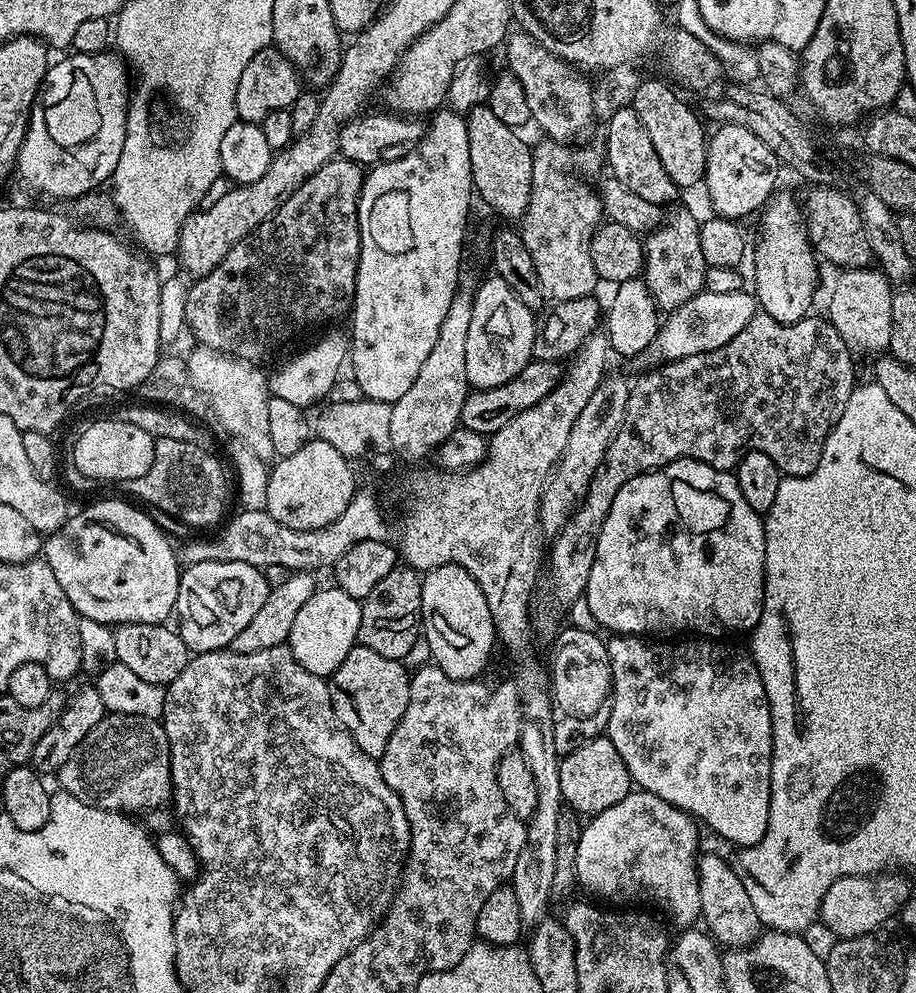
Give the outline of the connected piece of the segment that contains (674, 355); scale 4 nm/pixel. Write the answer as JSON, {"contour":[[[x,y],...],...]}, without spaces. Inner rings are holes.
{"contour":[[[703,290],[663,317],[654,342],[650,342],[650,346],[638,357],[639,363],[644,363],[644,366],[659,366],[667,361],[681,360],[694,354],[716,352],[722,346],[731,344],[732,339],[738,334],[749,331],[750,325],[757,319],[757,316],[758,305],[751,291],[730,290],[730,294],[714,294]]]}

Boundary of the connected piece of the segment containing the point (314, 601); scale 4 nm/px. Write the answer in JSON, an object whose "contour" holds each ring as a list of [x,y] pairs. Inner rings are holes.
{"contour":[[[335,586],[321,587],[298,610],[298,618],[294,627],[290,629],[287,647],[310,670],[310,674],[318,674],[325,678],[331,677],[332,671],[342,666],[342,658],[350,654],[354,646],[354,638],[358,634],[358,622],[360,621],[361,601],[351,600],[350,594]]]}

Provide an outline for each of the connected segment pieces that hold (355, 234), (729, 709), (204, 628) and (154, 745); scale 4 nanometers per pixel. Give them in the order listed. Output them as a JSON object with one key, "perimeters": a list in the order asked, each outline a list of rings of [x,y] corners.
{"perimeters":[[[[334,158],[330,162],[326,162],[320,169],[310,178],[306,178],[287,198],[280,204],[280,209],[274,214],[270,214],[270,218],[266,218],[266,222],[262,222],[248,235],[242,238],[242,242],[238,242],[230,250],[230,254],[226,254],[226,258],[222,258],[222,262],[218,262],[218,266],[214,266],[214,270],[210,270],[207,276],[199,277],[189,287],[186,296],[186,328],[196,339],[197,345],[213,348],[219,352],[225,352],[228,356],[237,356],[239,360],[251,360],[253,362],[264,362],[264,359],[272,352],[272,347],[280,340],[283,332],[288,332],[292,328],[292,324],[324,324],[327,320],[336,320],[339,316],[347,317],[352,307],[352,299],[356,293],[356,275],[358,274],[358,258],[360,257],[360,227],[358,226],[358,202],[360,201],[360,191],[364,185],[366,172],[361,165],[354,163],[352,160],[343,158]]],[[[613,635],[607,641],[612,667],[612,709],[606,735],[614,742],[614,750],[622,754],[626,770],[632,776],[633,785],[645,792],[652,792],[658,798],[670,802],[670,806],[681,808],[695,818],[705,829],[717,832],[724,840],[740,848],[749,848],[758,843],[766,834],[770,814],[770,762],[772,761],[772,719],[766,698],[766,686],[762,686],[762,674],[747,651],[727,648],[715,644],[712,638],[684,638],[681,644],[647,644],[647,639],[639,636]]],[[[198,562],[189,564],[180,573],[178,598],[176,599],[175,619],[180,619],[178,631],[182,642],[189,653],[219,652],[227,649],[234,638],[262,610],[262,602],[268,597],[269,584],[265,573],[259,568],[250,566],[250,562]]],[[[118,713],[106,714],[86,738],[82,738],[79,748],[60,767],[58,773],[59,787],[63,791],[74,794],[78,802],[89,804],[95,808],[104,808],[107,812],[123,812],[125,814],[143,814],[149,808],[159,808],[172,794],[172,759],[170,758],[170,742],[166,738],[166,730],[159,719],[148,720],[146,717],[127,716]]]]}

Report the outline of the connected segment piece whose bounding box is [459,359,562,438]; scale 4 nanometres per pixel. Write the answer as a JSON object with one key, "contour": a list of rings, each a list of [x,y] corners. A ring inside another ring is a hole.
{"contour":[[[534,360],[528,361],[528,365],[519,372],[510,382],[502,382],[502,386],[493,388],[478,388],[469,391],[466,402],[460,411],[459,427],[466,430],[474,430],[479,436],[488,438],[493,432],[498,431],[510,418],[518,418],[522,410],[530,410],[530,406],[538,406],[550,390],[560,380],[562,368],[555,360]]]}

